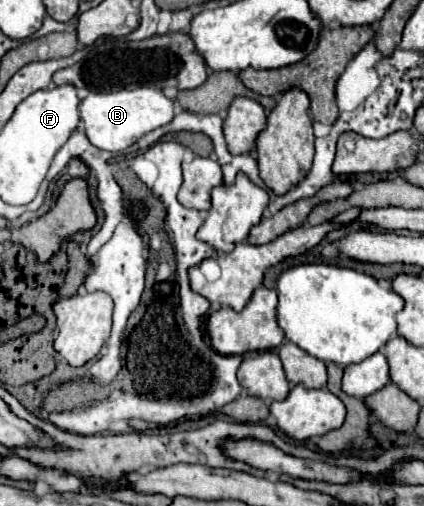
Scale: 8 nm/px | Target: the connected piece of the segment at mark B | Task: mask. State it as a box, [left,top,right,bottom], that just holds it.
[79,87,175,151]

